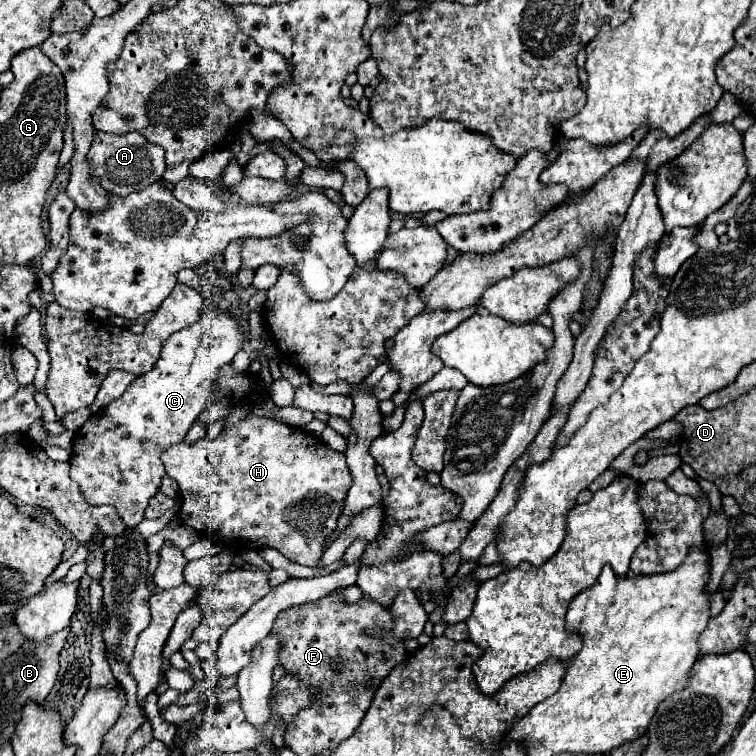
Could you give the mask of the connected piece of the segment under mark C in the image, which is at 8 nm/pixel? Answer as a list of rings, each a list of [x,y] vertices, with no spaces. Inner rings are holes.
[[[206,309],[196,325],[190,325],[174,333],[160,353],[156,365],[136,377],[122,397],[112,401],[108,407],[92,413],[88,421],[74,433],[72,457],[70,457],[70,477],[80,485],[84,497],[92,505],[112,505],[120,513],[126,527],[136,527],[144,519],[148,501],[158,493],[160,481],[166,475],[160,455],[164,449],[182,441],[194,419],[208,407],[212,395],[212,381],[216,373],[228,365],[234,355],[242,349],[242,329],[230,315]]]

